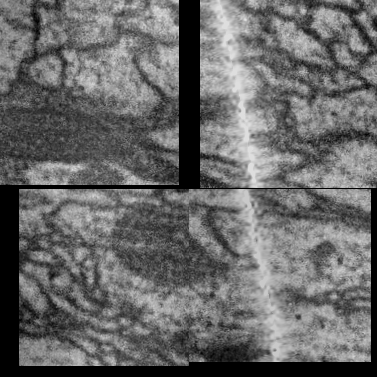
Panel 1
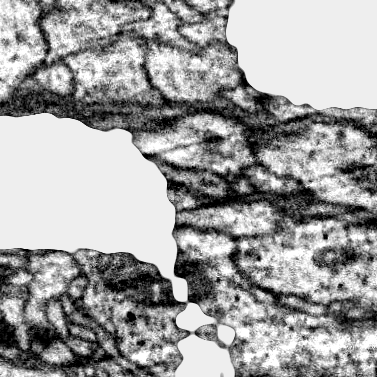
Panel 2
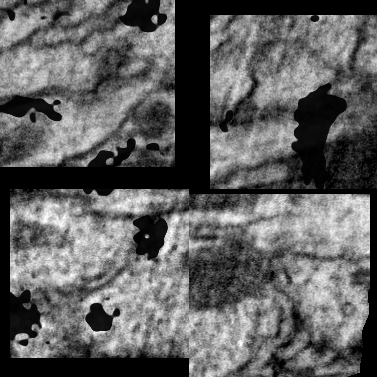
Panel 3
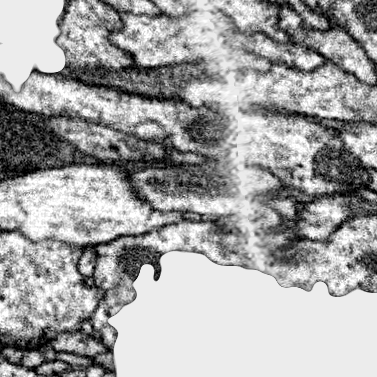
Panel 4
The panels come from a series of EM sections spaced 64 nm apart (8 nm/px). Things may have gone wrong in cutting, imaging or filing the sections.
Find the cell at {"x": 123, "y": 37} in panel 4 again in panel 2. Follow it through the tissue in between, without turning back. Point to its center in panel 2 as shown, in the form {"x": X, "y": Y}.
{"x": 184, "y": 77}

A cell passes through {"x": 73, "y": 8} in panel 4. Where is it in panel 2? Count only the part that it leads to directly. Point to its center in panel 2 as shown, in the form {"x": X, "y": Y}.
{"x": 114, "y": 73}

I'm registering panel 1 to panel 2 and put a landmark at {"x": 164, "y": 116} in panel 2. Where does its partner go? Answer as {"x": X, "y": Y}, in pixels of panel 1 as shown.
{"x": 152, "y": 101}

